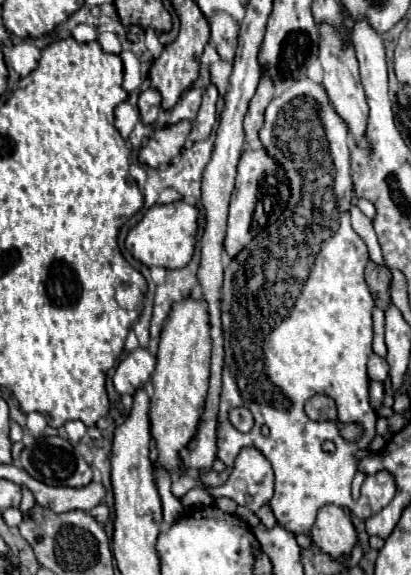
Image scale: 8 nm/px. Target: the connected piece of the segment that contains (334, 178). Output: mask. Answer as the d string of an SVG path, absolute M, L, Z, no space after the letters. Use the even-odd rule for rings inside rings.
M303 78L299 82L295 82L289 90L285 90L283 94L279 94L277 98L273 98L273 102L269 104L267 112L265 112L265 124L259 132L259 140L265 148L265 152L275 160L275 162L281 162L281 166L285 166L285 174L289 174L289 188L291 188L291 196L289 196L289 212L287 216L279 218L281 222L281 228L275 228L275 230L265 230L261 232L255 242L247 244L237 256L235 260L229 264L229 268L225 268L225 284L223 284L223 334L225 334L225 366L223 366L223 390L221 390L219 411L217 417L217 458L221 458L225 462L225 466L231 466L231 460L235 460L235 456L239 454L241 448L247 448L247 446L253 446L257 450L261 450L265 454L265 458L273 464L273 470L275 470L275 492L273 492L273 498L269 500L269 506L273 508L273 514L275 518L279 520L279 524L289 530L291 534L307 534L315 522L315 516L317 516L317 510L325 504L337 504L337 506L347 506L357 518L361 520L367 520L371 518L373 514L381 512L389 502L391 498L395 496L395 482L389 472L377 472L377 474L367 475L363 482L359 498L355 500L351 496L351 482L355 478L355 472L359 468L359 460L357 460L357 452L359 450L365 450L369 448L369 442L375 438L377 413L371 404L369 404L369 376L367 376L367 360L369 360L369 354L373 354L371 350L371 342L373 342L373 320L371 320L371 312L375 308L375 302L373 302L373 296L369 294L367 290L367 284L365 284L365 278L363 278L363 270L369 262L369 252L367 252L367 244L363 242L363 238L351 228L351 222L349 222L349 208L351 208L351 198L353 198L353 182L351 182L351 174L349 174L349 144L347 144L347 138L349 138L349 128L345 126L345 120L333 110L333 104L329 102L329 96L325 92L325 88L309 78ZM315 394L327 394L335 400L335 406L337 406L337 416L341 422L361 422L363 428L365 428L365 434L361 436L361 440L357 444L349 444L345 442L339 432L335 430L335 424L333 422L315 422L315 420L309 420L307 414L303 412L303 406L305 402L315 396ZM235 406L245 406L253 412L255 416L255 426L251 432L243 434L239 430L233 430L231 422L227 420L227 412L229 408L235 408ZM261 426L267 426L269 428L269 436L261 436ZM331 440L335 444L335 454L325 454L323 452L323 442Z

